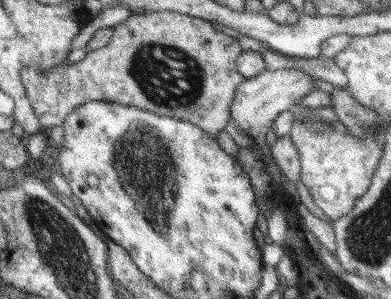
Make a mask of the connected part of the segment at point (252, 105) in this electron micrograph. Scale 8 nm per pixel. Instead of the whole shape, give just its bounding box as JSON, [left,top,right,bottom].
[229,66,316,151]

